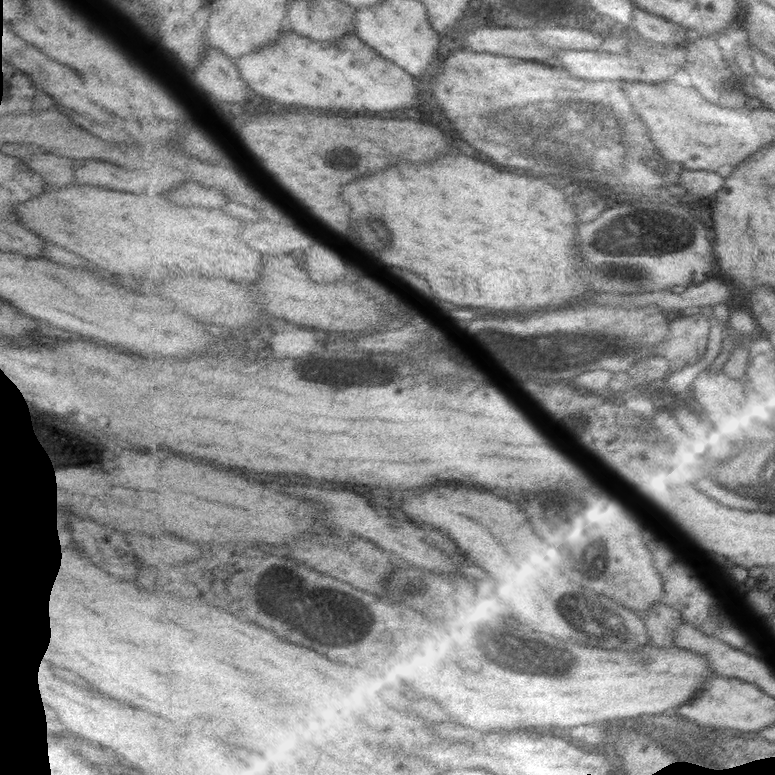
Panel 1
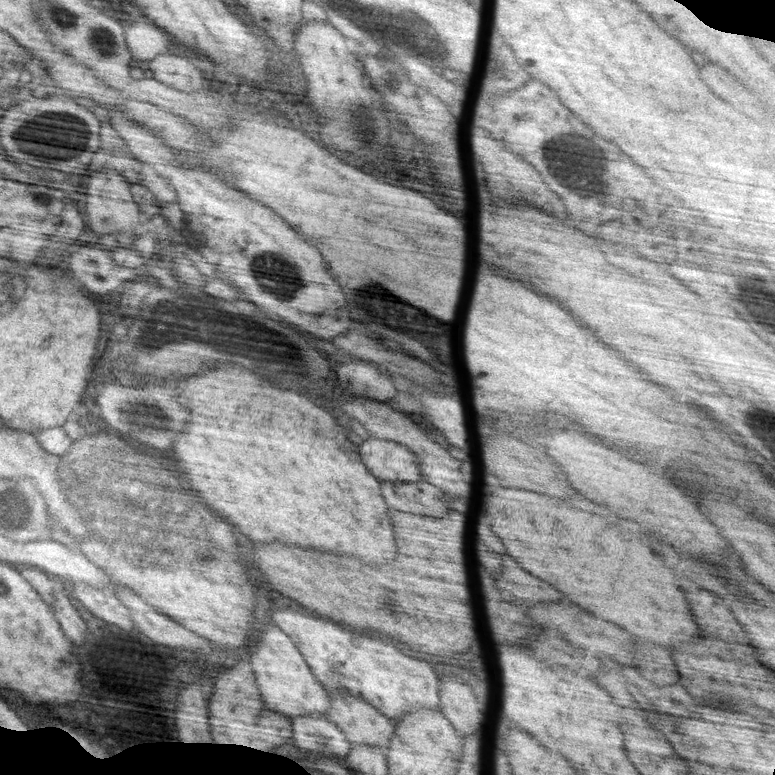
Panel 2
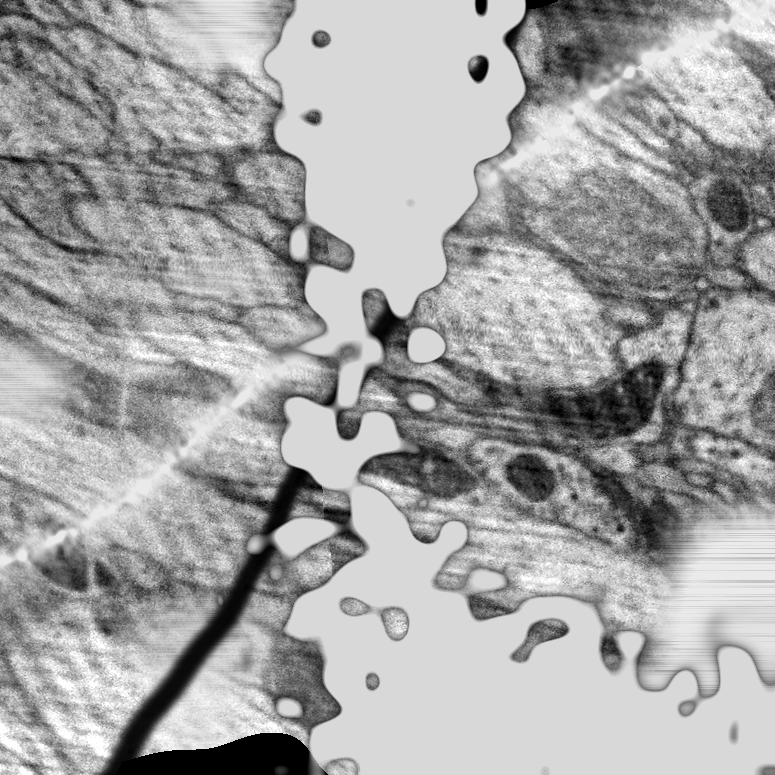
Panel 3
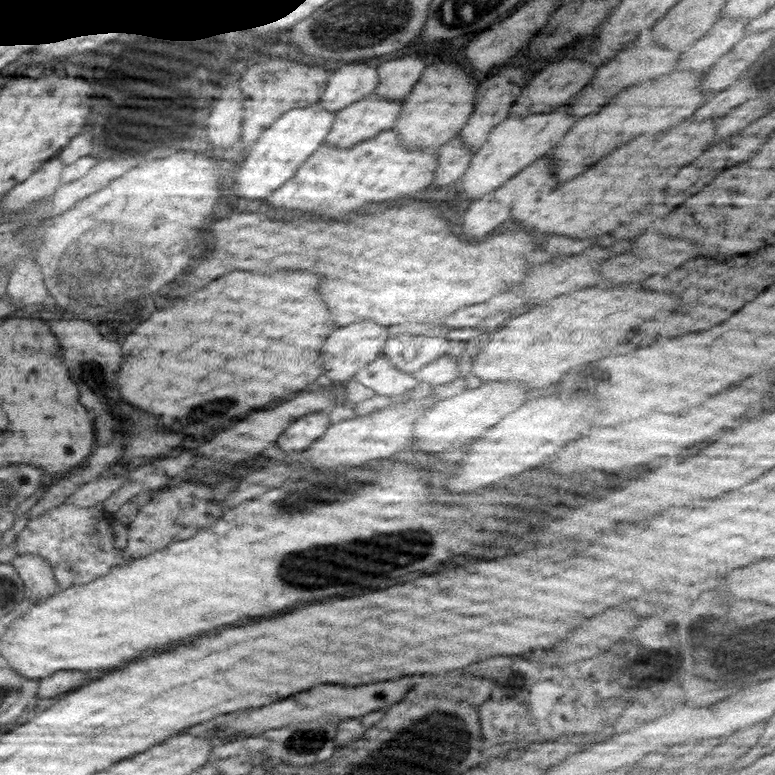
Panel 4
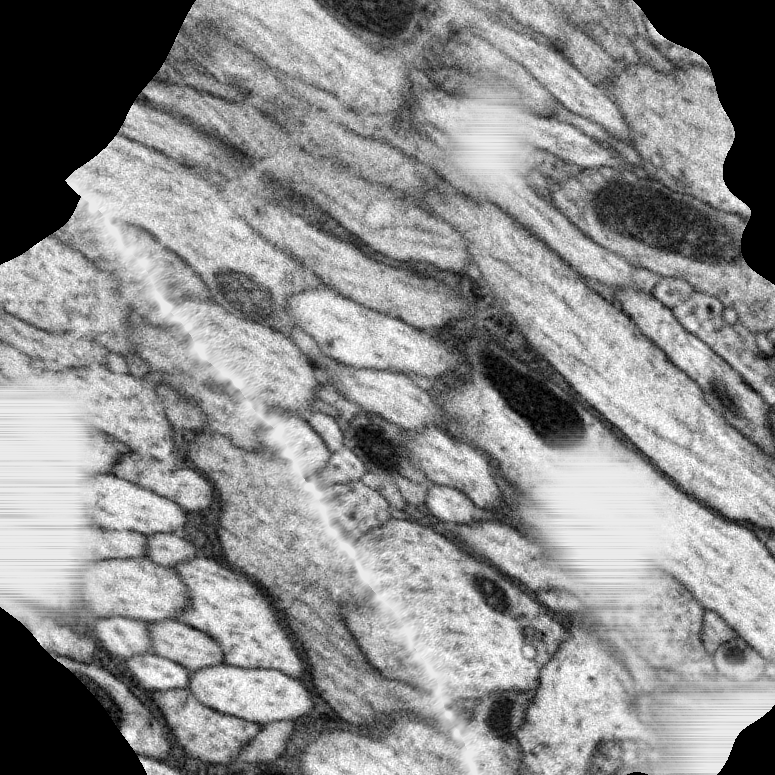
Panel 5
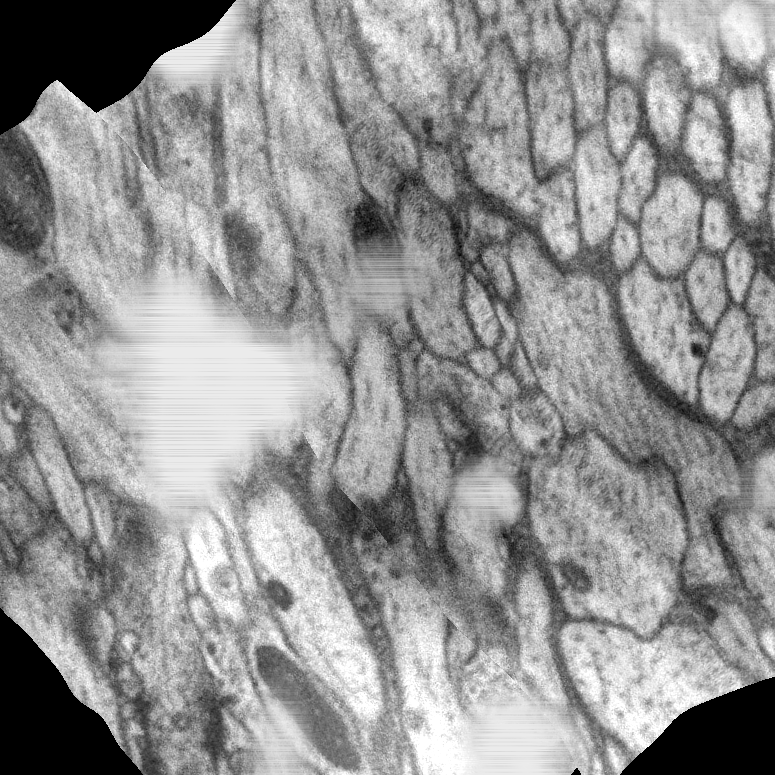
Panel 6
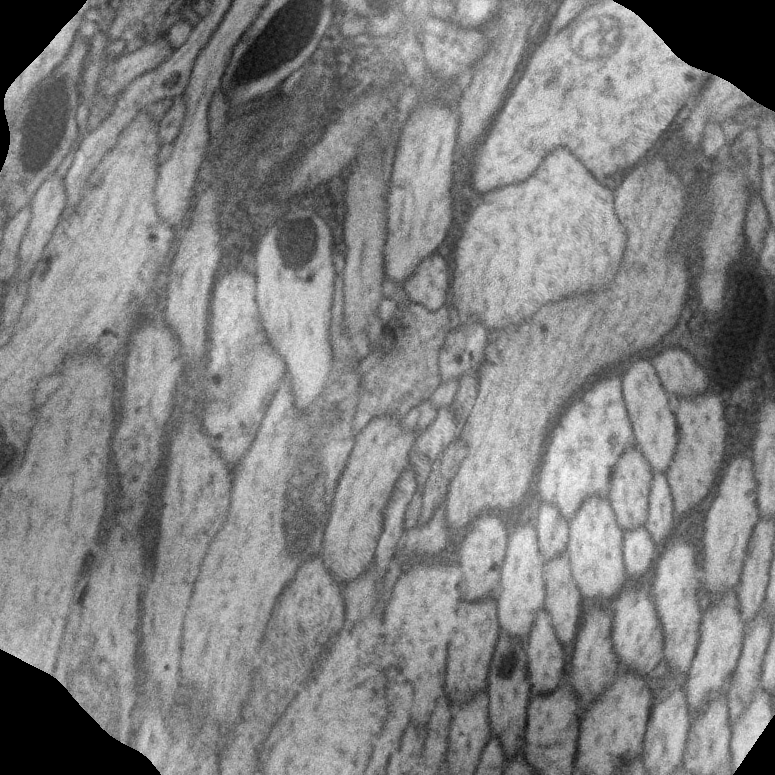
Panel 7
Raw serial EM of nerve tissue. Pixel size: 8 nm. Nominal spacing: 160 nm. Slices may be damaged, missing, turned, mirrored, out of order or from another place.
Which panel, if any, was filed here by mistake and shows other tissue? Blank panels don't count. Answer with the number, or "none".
none

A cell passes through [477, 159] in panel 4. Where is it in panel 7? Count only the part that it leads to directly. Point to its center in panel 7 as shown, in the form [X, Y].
[520, 597]

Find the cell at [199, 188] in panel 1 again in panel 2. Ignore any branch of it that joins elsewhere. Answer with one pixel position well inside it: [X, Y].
[511, 579]

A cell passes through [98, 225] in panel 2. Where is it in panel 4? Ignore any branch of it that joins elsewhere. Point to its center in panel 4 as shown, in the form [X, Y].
[39, 582]

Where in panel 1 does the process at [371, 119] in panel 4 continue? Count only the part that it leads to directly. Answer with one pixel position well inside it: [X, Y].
[318, 16]

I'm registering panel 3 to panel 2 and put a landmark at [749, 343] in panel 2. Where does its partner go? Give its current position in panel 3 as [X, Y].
[72, 494]

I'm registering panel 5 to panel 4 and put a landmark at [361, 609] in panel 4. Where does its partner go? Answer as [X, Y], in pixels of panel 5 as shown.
[550, 347]

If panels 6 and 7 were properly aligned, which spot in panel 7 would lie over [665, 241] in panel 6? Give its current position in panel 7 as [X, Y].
[588, 561]

